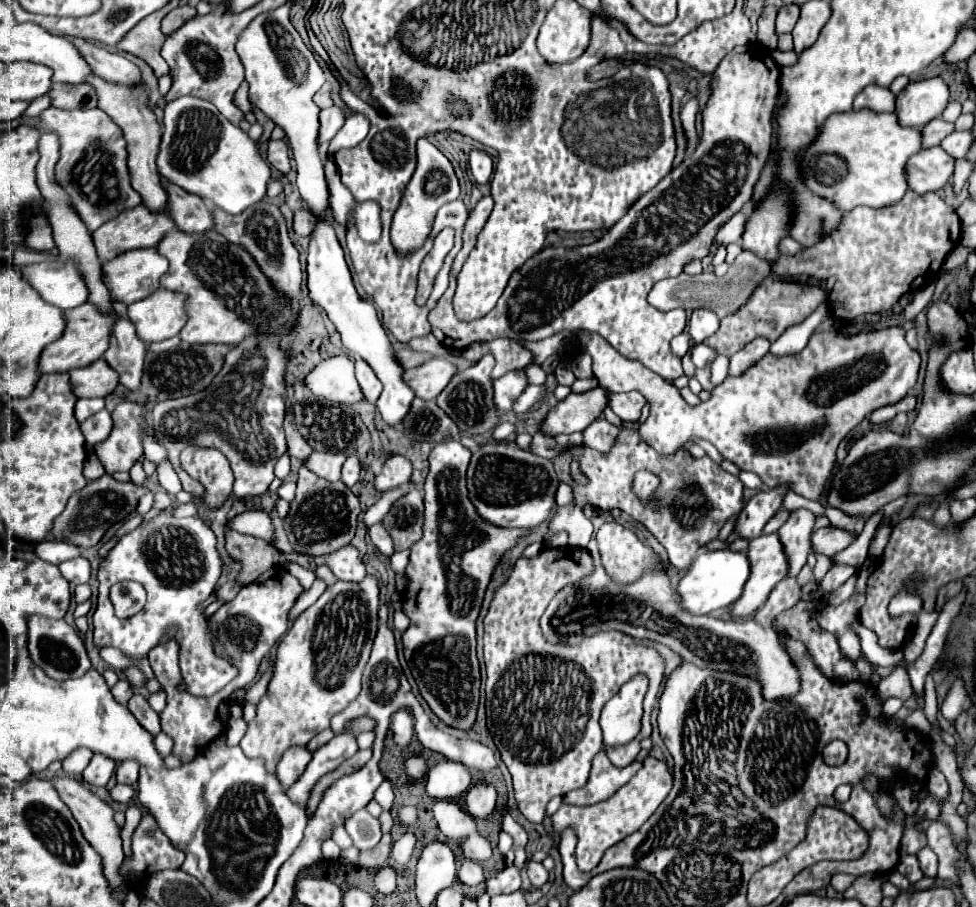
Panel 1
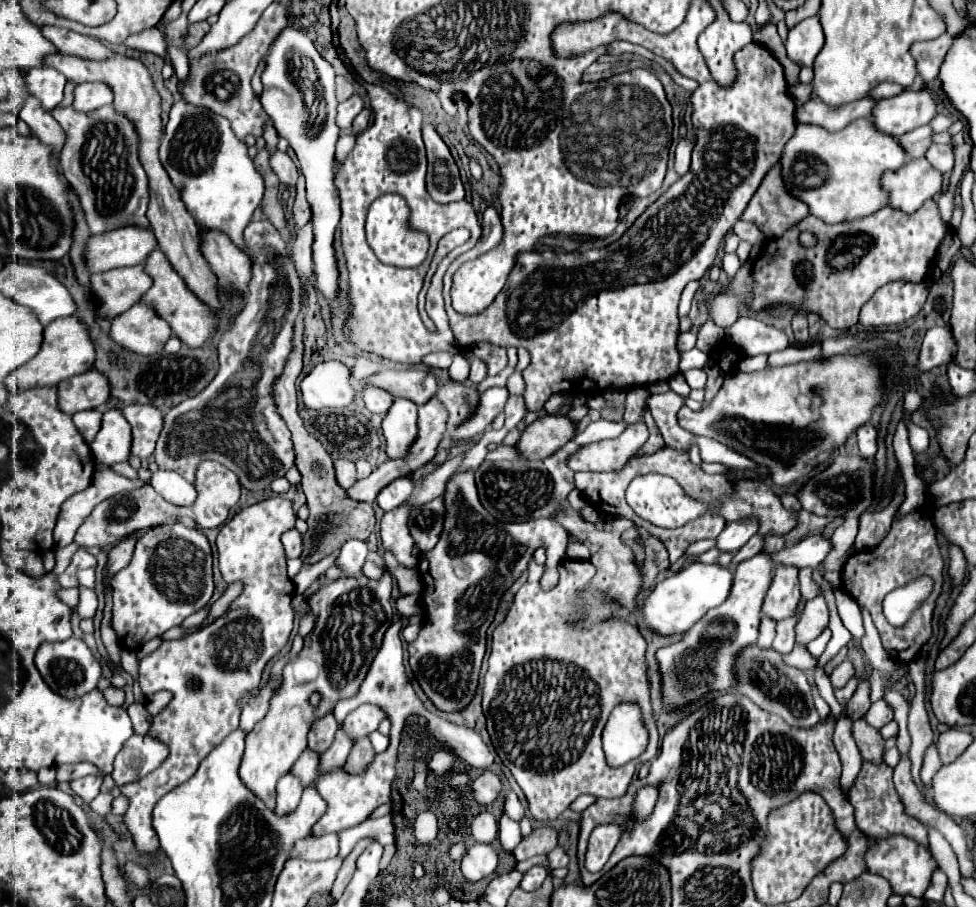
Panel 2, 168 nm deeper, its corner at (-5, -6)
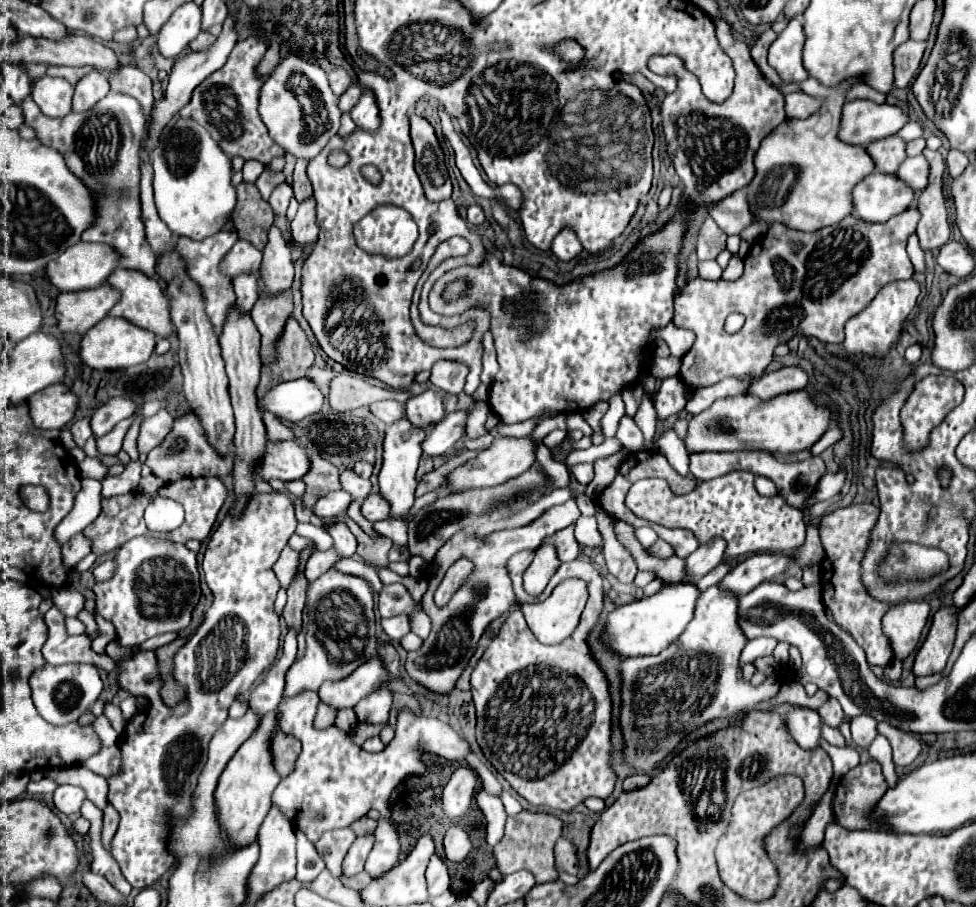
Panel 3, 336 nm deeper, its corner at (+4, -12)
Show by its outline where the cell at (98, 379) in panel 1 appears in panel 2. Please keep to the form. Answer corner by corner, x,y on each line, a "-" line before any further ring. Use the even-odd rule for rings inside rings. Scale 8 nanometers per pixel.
89,370
81,376
73,376
57,384
57,402
59,408
67,414
97,408
107,398
109,398
107,378
97,370

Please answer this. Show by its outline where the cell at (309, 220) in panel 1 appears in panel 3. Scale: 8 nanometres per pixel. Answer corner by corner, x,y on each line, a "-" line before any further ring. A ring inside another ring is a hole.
298,160
298,162
296,162
292,188
294,188
294,198
296,198
298,202
304,202
306,198
312,196
312,184
310,184
310,180
308,180
308,176
306,176
306,162
304,162
304,160

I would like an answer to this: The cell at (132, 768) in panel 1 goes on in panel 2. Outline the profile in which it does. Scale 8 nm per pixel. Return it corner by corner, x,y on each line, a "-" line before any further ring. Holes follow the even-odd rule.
133,734
119,750
113,762
113,780
117,786
135,782
153,772
167,758
167,746
155,738

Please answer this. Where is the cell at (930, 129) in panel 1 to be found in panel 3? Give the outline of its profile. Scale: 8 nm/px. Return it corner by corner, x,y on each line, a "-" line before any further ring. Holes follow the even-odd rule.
888,136
884,140
876,140
868,144
866,150
874,158
876,168
882,174
894,174
906,160
906,142
900,136

